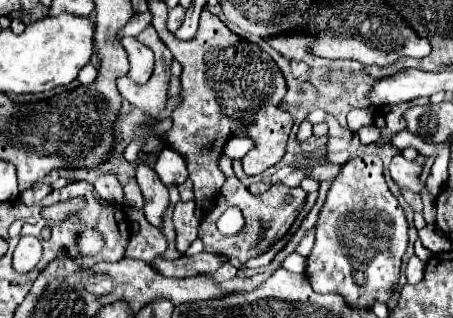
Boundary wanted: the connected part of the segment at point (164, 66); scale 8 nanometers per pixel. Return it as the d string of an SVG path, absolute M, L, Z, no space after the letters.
M152 26L144 28L136 38L142 40L142 44L146 44L154 52L154 60L156 60L154 74L144 86L134 84L128 78L118 78L118 90L130 104L140 108L142 112L146 112L150 116L158 116L158 112L166 104L166 86L168 86L168 78L170 78L172 54L160 42L160 38Z

